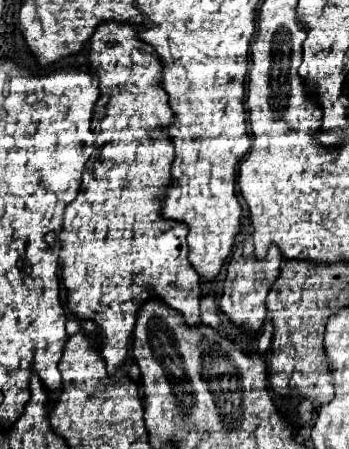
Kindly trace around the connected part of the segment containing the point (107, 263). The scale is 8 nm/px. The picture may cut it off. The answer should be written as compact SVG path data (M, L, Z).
M115 20L101 22L97 26L89 42L89 58L101 88L93 114L94 146L99 153L87 161L79 196L65 208L63 232L59 236L59 258L63 266L63 280L69 290L69 308L75 316L95 320L99 326L103 336L101 356L107 364L107 372L113 374L127 358L135 314L147 298L157 296L167 306L181 312L187 324L199 324L201 276L189 262L189 226L161 216L161 204L169 188L171 162L175 154L175 146L167 130L173 122L173 112L169 106L169 96L165 94L163 84L159 84L163 78L163 62L151 44L139 38L139 26Z

